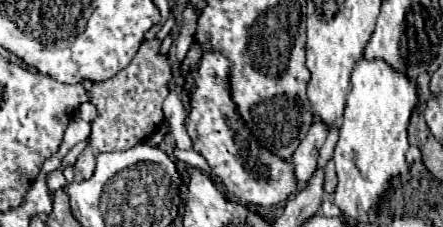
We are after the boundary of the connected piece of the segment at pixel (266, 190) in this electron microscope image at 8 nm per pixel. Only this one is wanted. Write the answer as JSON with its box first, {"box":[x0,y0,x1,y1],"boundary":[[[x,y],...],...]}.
{"box":[187,53,295,207],"boundary":[[[207,53],[197,71],[193,73],[195,91],[189,101],[187,133],[193,141],[193,151],[205,157],[207,165],[215,175],[221,177],[227,191],[243,205],[273,207],[285,203],[289,195],[295,193],[295,177],[291,163],[271,155],[267,149],[259,147],[253,135],[243,127],[243,119],[235,111],[229,93],[229,59],[219,53]]]}

